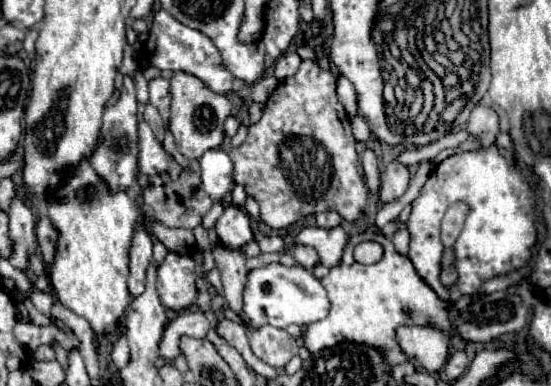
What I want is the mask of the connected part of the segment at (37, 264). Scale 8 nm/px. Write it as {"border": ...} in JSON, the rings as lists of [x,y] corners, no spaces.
{"border":[[[31,253],[29,255],[29,271],[27,271],[27,275],[31,277],[31,275],[41,275],[41,273],[47,273],[47,267],[45,267],[45,263],[43,263],[43,257],[41,257],[41,253]]]}

